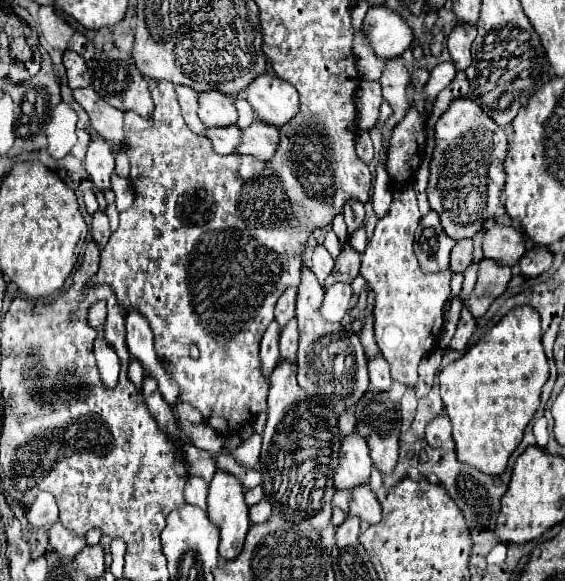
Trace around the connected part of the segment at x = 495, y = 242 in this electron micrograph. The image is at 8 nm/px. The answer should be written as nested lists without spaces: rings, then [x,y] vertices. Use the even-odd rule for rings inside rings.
[[[492,226],[484,232],[482,240],[482,252],[486,258],[504,264],[514,266],[526,252],[524,234],[514,226]]]

